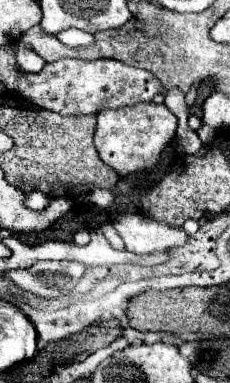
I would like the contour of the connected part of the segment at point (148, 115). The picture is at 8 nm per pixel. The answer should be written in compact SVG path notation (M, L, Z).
M153 101L137 103L121 109L103 109L97 113L95 147L105 165L113 167L119 175L129 175L135 171L151 169L163 147L175 137L177 119L165 105L155 105Z

